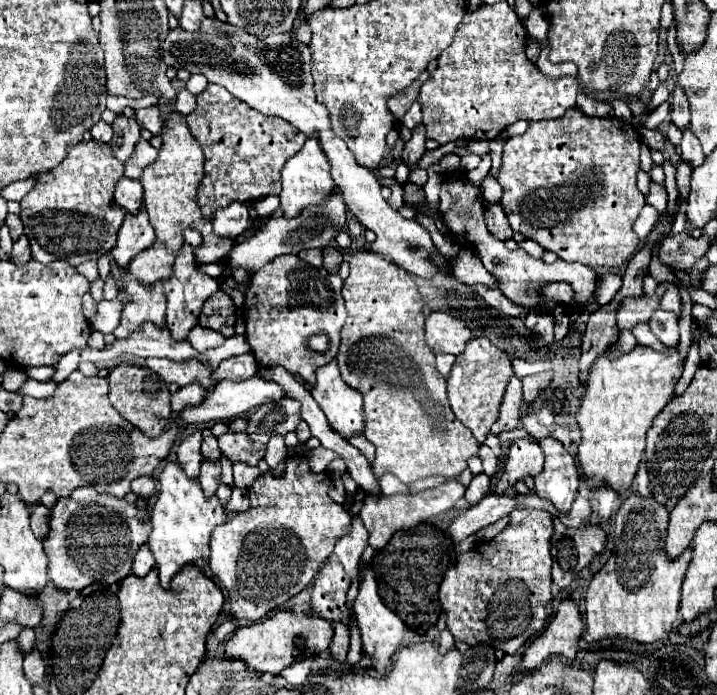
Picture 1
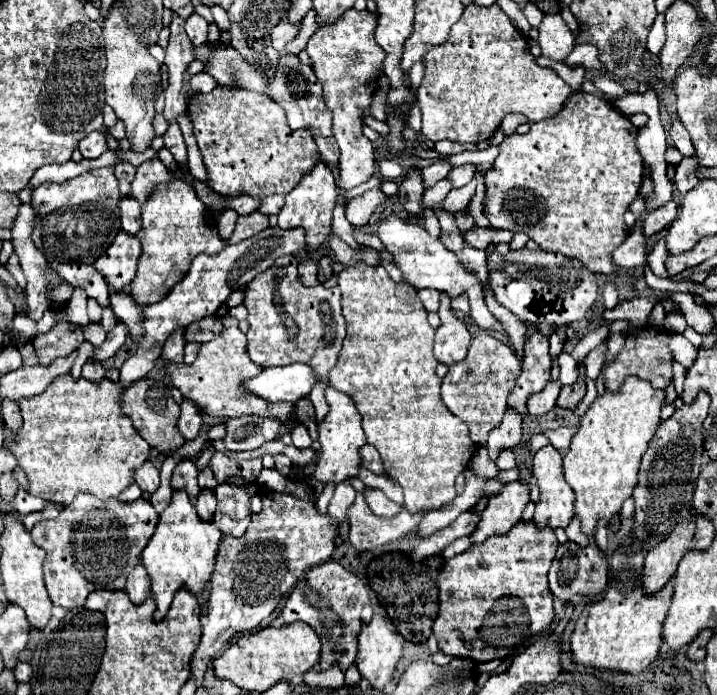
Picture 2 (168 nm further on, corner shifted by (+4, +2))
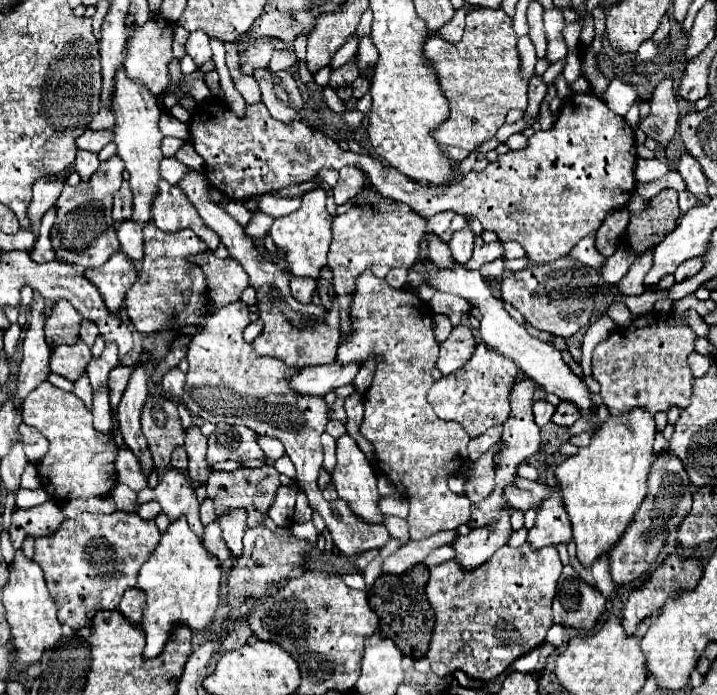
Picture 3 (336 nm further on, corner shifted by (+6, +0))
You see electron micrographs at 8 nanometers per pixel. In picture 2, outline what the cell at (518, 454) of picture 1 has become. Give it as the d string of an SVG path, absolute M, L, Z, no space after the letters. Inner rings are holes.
M520 466L520 478L508 482L498 494L488 498L488 506L482 512L480 526L470 534L472 542L480 544L492 534L504 534L510 530L512 524L522 518L522 510L530 500L530 486L532 486L532 472L526 466Z

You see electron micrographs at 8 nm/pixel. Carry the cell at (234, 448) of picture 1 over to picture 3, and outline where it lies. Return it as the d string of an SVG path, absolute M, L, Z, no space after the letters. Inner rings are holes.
M262 466L254 470L246 468L246 470L234 470L234 472L212 472L206 484L208 496L210 500L214 500L216 516L242 508L248 512L246 528L256 528L264 524L264 518L268 516L268 510L276 498L274 494L278 488L280 488L280 474L274 466Z

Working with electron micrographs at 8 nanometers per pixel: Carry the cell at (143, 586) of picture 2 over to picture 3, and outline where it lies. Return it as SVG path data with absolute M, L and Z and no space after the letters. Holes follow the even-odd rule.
M132 588L132 590L126 592L126 596L122 598L118 610L120 610L120 614L122 614L130 624L138 624L140 618L142 618L142 604L146 604L142 592L138 592L138 588Z

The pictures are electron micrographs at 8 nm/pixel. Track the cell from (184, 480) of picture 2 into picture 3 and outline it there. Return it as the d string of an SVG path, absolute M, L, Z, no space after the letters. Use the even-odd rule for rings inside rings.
M170 468L156 488L140 490L136 506L134 506L134 512L138 512L138 506L148 502L148 500L160 502L162 512L168 516L170 522L178 520L180 516L186 516L192 532L202 540L204 526L202 526L200 516L198 516L198 508L200 506L198 506L194 488L190 486L190 482L184 476L184 472Z

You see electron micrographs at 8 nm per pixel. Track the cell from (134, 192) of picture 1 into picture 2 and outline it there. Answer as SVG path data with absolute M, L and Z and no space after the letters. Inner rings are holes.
M124 196L120 200L120 220L122 220L122 230L128 234L138 234L140 232L140 202L134 196Z

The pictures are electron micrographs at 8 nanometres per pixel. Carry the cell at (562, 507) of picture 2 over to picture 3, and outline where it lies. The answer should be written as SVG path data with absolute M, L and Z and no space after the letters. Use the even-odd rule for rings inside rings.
M546 468L542 472L542 480L552 486L552 494L550 498L546 498L542 502L542 506L538 508L538 518L534 528L530 528L528 532L528 544L534 550L540 550L544 546L558 546L558 544L568 544L572 540L572 528L566 516L566 510L562 508L562 500L558 496L558 488L556 488L556 480L550 468Z

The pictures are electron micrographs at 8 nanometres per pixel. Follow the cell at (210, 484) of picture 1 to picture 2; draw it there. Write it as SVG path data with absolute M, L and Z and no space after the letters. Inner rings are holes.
M202 488L198 498L196 498L196 510L202 518L212 518L214 510L216 510L216 498L214 498L214 490L212 488Z

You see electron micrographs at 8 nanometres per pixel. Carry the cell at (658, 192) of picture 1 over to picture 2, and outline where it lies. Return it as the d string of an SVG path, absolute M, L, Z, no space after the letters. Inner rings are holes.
M670 200L664 206L660 206L658 210L650 212L646 216L646 220L644 220L644 234L646 234L646 238L656 234L658 230L666 228L668 224L672 224L674 218L676 218L676 202L674 200Z

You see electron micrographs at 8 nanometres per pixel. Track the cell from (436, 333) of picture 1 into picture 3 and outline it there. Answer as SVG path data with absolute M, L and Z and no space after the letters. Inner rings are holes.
M456 326L446 342L440 344L440 356L438 356L438 370L442 376L450 376L456 370L464 368L464 364L472 358L476 348L474 334L466 326Z

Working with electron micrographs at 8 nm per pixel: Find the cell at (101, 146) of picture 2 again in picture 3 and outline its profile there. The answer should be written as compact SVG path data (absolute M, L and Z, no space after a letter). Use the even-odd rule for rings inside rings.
M78 150L78 156L76 156L76 162L74 162L74 168L76 172L80 174L80 180L82 182L88 182L90 176L98 170L98 156L94 152L86 152L86 150Z

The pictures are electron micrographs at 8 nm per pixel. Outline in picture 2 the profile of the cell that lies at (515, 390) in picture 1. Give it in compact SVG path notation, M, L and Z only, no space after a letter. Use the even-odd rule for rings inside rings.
M508 408L502 424L496 426L494 430L490 430L490 438L488 438L486 448L488 448L488 454L492 460L496 460L498 452L502 448L514 448L520 442L520 438L522 438L520 418L522 418L520 412L516 412L514 408Z

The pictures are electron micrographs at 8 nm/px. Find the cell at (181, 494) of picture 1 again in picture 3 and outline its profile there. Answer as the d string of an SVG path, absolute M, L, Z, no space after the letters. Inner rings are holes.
M176 520L170 524L154 550L154 556L150 556L150 560L140 568L138 576L138 590L146 592L146 606L142 612L146 648L142 658L156 658L178 624L186 624L192 632L210 632L218 606L220 578L222 570L218 560L206 552L186 520Z

